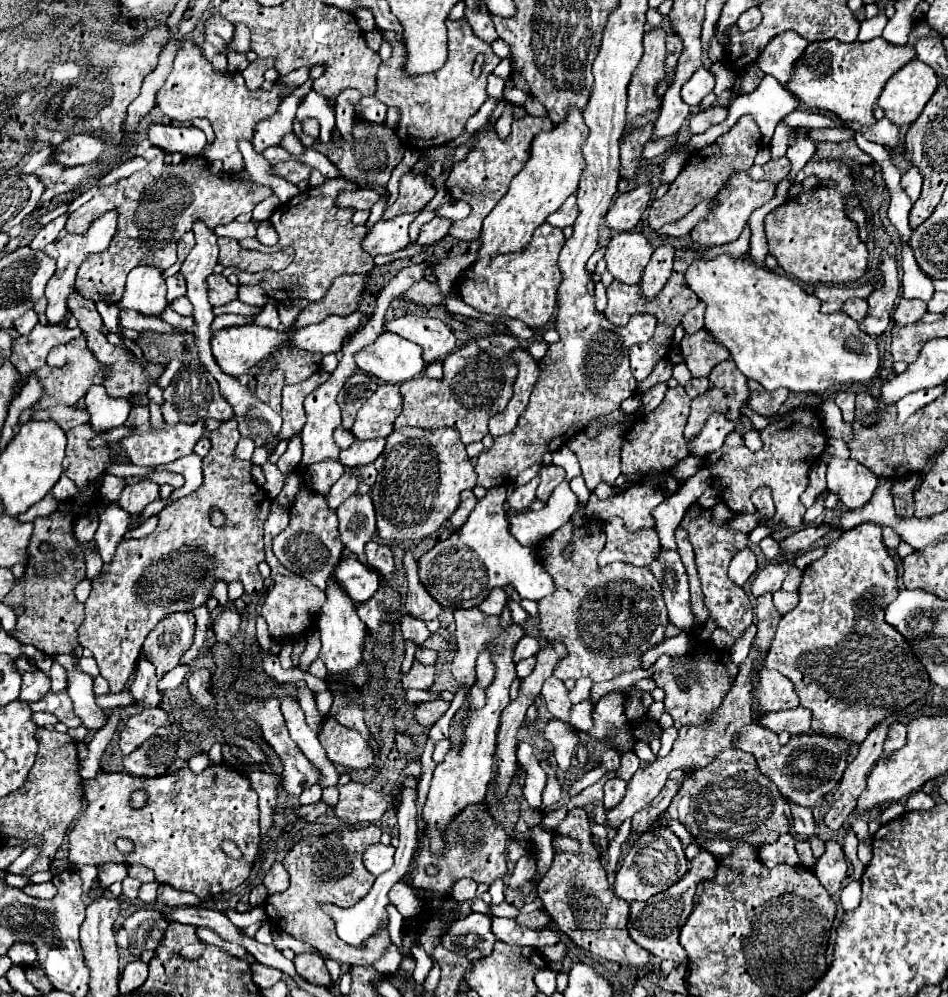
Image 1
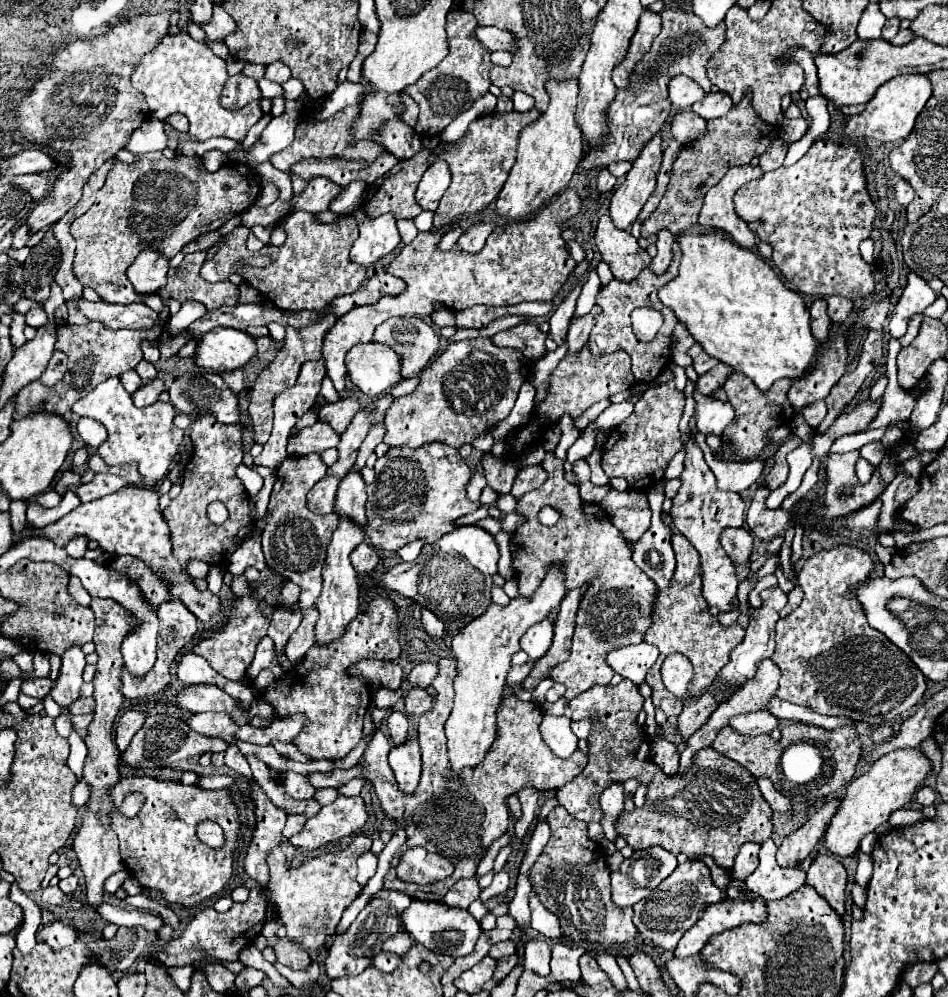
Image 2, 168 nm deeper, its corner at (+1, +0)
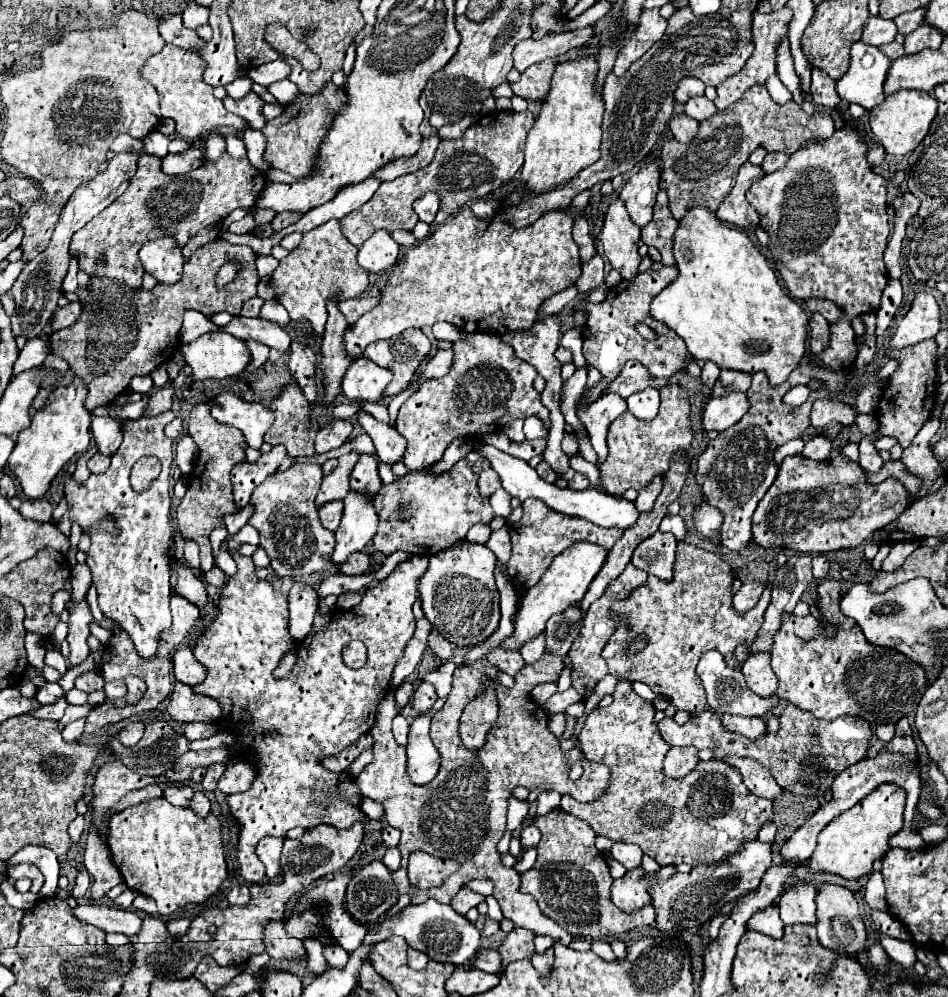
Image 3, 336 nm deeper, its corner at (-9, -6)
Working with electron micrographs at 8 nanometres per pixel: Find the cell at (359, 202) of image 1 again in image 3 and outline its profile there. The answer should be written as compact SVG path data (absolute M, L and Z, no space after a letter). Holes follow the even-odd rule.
M279 213L279 215L275 215L275 217L273 217L271 227L273 227L275 231L281 231L283 227L287 227L287 225L295 223L297 219L301 219L301 215L295 215L295 213Z

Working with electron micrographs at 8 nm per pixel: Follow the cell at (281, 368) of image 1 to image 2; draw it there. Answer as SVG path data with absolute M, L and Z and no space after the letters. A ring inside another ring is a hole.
M323 313L323 317L319 317L319 321L315 321L315 325L307 325L307 329L295 329L289 325L287 329L287 335L285 335L285 343L283 347L279 349L277 357L273 363L269 363L261 375L257 377L255 385L253 385L253 391L251 391L251 399L249 399L249 413L251 413L251 419L253 419L253 427L255 427L255 443L265 443L270 437L273 426L273 404L275 397L295 385L297 381L297 375L299 375L299 369L305 361L317 361L321 359L321 343L323 343L323 337L327 333L327 329L331 329L331 325L335 323L335 315L333 313Z

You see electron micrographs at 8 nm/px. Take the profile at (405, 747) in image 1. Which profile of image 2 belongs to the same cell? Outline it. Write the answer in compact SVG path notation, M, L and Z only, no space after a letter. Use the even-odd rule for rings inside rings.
M393 711L391 717L387 719L387 727L389 727L389 737L393 745L403 745L403 741L407 741L407 715L405 713Z

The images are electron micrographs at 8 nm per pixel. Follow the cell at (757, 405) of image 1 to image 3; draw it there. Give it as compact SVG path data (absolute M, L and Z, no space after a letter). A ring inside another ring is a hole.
M867 313L861 317L867 325L865 341L867 345L861 349L857 365L845 369L845 371L829 371L825 367L811 367L809 363L801 363L801 367L795 367L793 373L781 387L769 387L769 379L763 371L753 373L753 383L749 387L749 403L751 409L747 411L745 419L737 423L737 427L729 427L729 431L721 431L717 439L711 439L707 443L707 449L697 457L697 473L695 479L701 487L701 495L713 503L713 507L721 507L721 513L725 515L725 523L721 525L721 543L731 551L741 551L751 543L751 515L761 501L761 497L767 493L767 489L773 485L777 477L777 463L773 459L775 449L789 439L797 439L803 435L803 431L811 425L811 407L813 401L829 395L829 391L837 391L845 385L849 371L861 369L863 363L869 363L875 353L875 315ZM811 381L821 381L823 387L819 391L811 391L809 399L801 407L791 407L783 403L783 395L795 387L795 385L809 385Z

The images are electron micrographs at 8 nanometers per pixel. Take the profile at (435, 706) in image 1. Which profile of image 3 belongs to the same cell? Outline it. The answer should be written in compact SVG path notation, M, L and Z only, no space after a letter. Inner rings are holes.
M421 681L413 693L413 709L417 713L429 713L431 705L437 701L435 687L429 681Z

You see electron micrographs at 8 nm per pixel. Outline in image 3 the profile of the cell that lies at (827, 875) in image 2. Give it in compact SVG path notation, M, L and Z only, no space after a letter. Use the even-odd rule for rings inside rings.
M823 885L815 897L815 903L817 903L817 919L819 919L817 937L823 947L835 951L837 955L851 955L851 957L865 951L867 947L865 923L859 915L859 905L855 901L855 895L849 889L837 885Z

